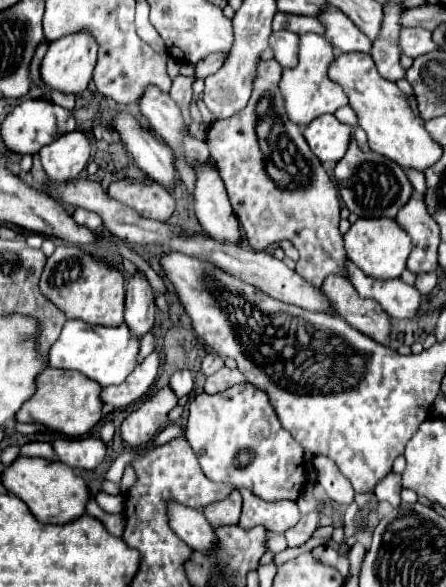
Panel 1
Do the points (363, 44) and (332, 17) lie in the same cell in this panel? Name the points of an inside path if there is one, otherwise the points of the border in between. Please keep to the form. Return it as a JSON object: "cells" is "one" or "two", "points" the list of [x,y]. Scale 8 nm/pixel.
{"cells":"one","points":[[357,46]]}

